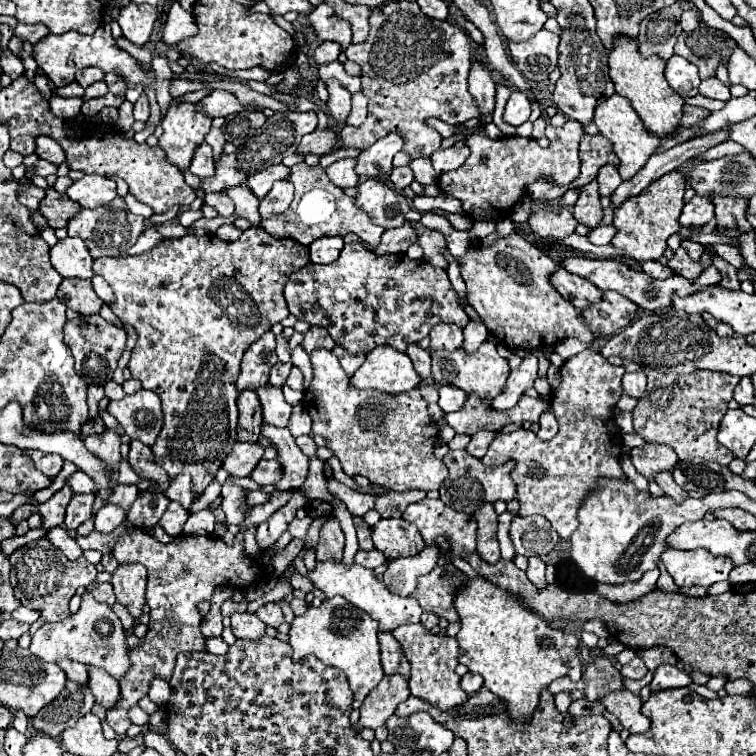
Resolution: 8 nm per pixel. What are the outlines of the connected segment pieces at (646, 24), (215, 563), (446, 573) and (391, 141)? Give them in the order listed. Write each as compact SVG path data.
M676 2L640 22L638 50L642 58L660 56L662 60L668 60L674 54L676 38L682 32L680 14L682 6Z
M274 490L270 494L270 500L266 504L250 506L244 518L244 524L240 532L234 538L234 544L228 546L222 538L218 536L178 536L170 544L162 544L146 530L138 528L132 530L130 534L124 534L118 538L112 556L118 560L118 564L128 564L128 562L140 562L148 568L148 594L146 594L146 604L150 606L150 630L148 634L140 640L140 646L130 650L130 660L132 668L128 670L128 676L120 682L120 704L118 708L112 708L106 712L106 722L116 734L126 734L130 728L130 718L128 710L140 702L148 694L150 682L154 678L164 678L170 680L172 668L176 662L176 654L182 650L194 650L194 652L204 652L206 650L206 638L202 636L200 626L203 617L198 612L198 602L210 602L212 594L218 586L230 582L236 588L252 588L264 578L268 578L268 570L254 558L250 558L244 552L244 532L248 528L256 528L264 520L268 520L278 508L282 508L292 496L292 490L278 492Z
M444 562L418 580L418 588L412 592L412 596L420 602L422 610L434 612L448 622L456 622L458 614L454 608L454 598L460 584L464 588L468 580L470 578L464 572L460 576L460 570L452 562Z
M392 132L378 142L374 142L370 148L362 150L356 158L356 174L360 180L376 178L380 182L386 182L392 174L392 158L402 148L400 134Z

